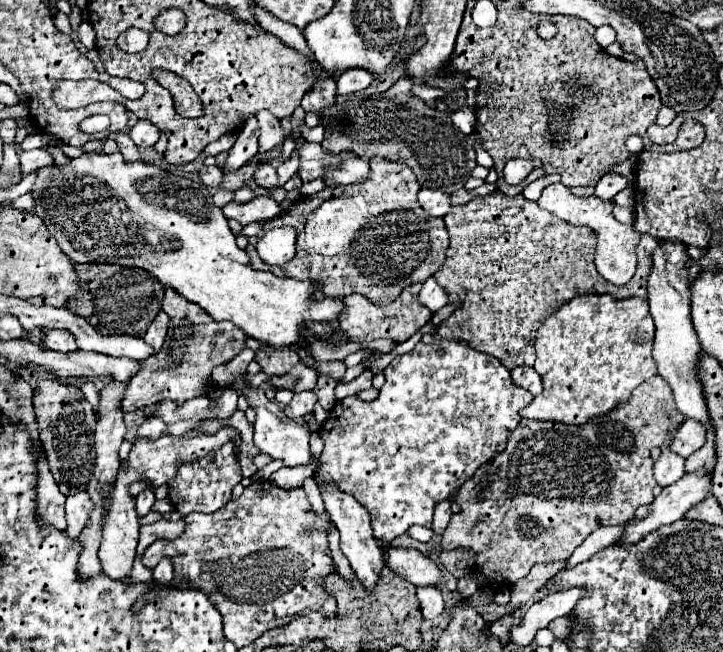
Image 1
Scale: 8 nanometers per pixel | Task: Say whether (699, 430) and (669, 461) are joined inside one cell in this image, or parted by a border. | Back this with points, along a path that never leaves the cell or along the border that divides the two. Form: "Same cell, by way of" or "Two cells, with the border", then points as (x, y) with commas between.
Two cells, with the border (680, 423), (680, 428), (671, 444), (671, 450), (685, 458)

